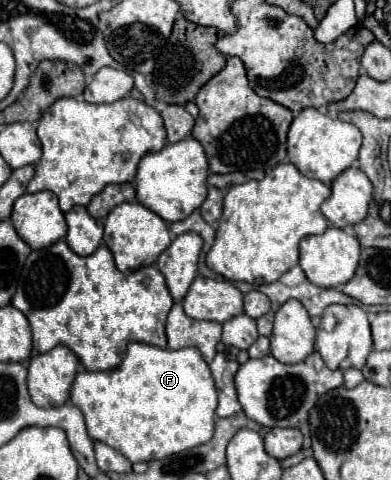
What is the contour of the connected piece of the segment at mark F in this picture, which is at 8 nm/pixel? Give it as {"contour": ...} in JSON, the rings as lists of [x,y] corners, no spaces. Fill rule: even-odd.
{"contour":[[[132,342],[118,368],[80,372],[70,402],[82,410],[92,440],[112,446],[130,462],[150,462],[206,444],[214,436],[218,392],[196,348],[170,350]]]}

